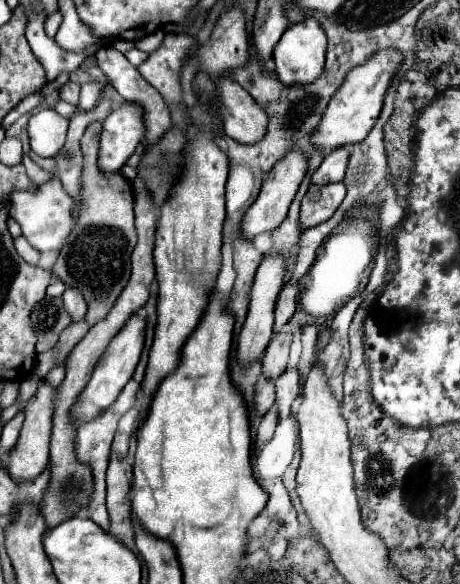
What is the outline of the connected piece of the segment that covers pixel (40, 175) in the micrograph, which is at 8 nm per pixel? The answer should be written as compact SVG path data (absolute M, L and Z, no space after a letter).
M24 154L22 164L24 164L29 179L37 185L43 184L51 178L51 174L46 170L42 170L38 164L34 164L34 162L30 160L30 156L28 156L28 154Z

